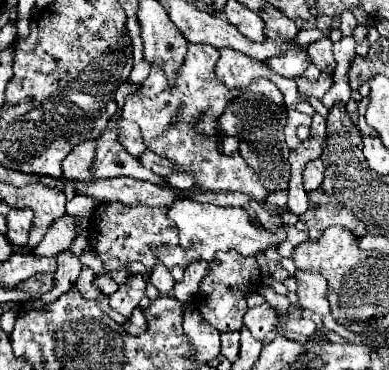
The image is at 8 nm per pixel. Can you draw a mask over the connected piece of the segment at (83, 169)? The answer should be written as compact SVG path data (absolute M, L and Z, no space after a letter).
M86 140L72 148L62 162L62 176L70 180L92 180L96 140Z

